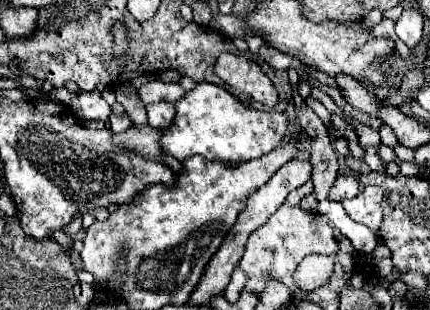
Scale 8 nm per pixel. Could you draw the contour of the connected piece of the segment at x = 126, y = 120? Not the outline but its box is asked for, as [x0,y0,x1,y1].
[109,114,133,132]

